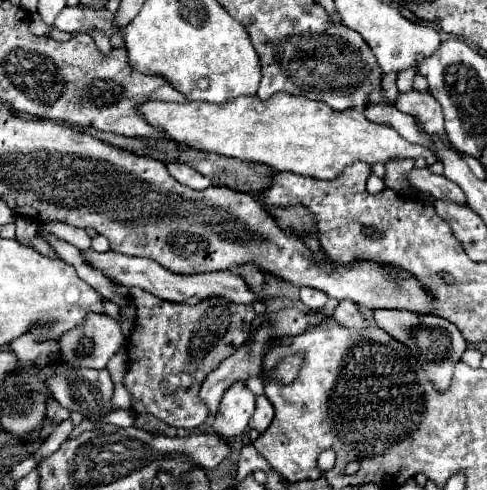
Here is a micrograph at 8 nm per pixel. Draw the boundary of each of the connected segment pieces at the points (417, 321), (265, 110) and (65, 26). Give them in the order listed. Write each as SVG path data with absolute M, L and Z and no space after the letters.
M379 309L373 311L373 321L385 329L389 335L393 335L397 341L407 345L411 353L417 357L419 363L423 363L423 371L429 375L429 379L435 383L437 389L445 391L447 385L451 383L455 363L461 359L463 351L467 349L463 335L453 327L453 323L441 319L441 317L423 317L411 311L389 311L389 309Z
M277 93L267 101L257 97L237 97L219 105L205 101L147 101L137 107L137 111L151 127L161 129L165 139L175 143L197 151L265 163L277 171L291 171L317 179L333 179L341 173L341 169L355 161L369 165L387 163L393 157L425 157L427 165L437 161L429 149L409 143L387 125L367 121L359 111L335 111L325 103L285 93Z
M65 7L59 17L53 23L55 29L59 31L69 31L69 33L79 33L83 27L83 11L81 7Z

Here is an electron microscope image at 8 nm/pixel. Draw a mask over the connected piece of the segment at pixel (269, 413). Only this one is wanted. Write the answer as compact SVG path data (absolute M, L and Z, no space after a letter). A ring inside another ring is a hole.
M261 395L261 397L257 397L255 413L253 413L251 421L249 421L249 427L263 433L269 427L271 421L273 421L273 405L269 403L269 399L265 395Z

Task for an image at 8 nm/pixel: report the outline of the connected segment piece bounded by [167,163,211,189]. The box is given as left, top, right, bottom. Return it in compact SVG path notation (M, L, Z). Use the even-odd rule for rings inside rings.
M167 163L167 171L183 185L191 187L191 189L207 189L211 185L211 179L197 173L195 169L187 167L187 165L181 165L181 163Z

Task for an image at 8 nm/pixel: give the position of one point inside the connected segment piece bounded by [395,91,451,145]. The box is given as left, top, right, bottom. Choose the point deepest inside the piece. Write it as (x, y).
(422, 106)

